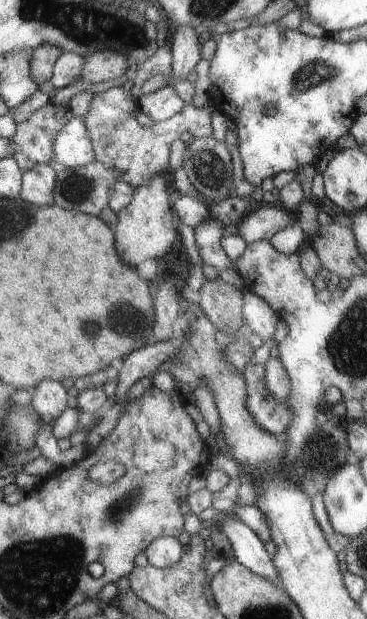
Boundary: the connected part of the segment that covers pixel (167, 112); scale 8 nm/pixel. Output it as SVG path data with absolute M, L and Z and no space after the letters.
M166 85L155 92L140 95L136 104L136 110L146 114L153 122L171 118L186 105L174 90Z

